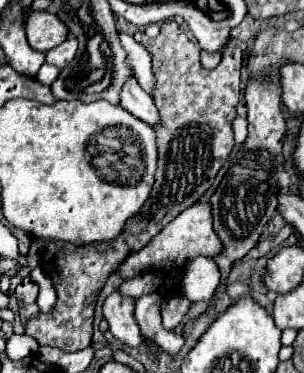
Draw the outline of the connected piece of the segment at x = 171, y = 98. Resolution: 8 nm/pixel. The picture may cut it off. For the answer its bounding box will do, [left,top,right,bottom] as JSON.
[24,21,242,351]

